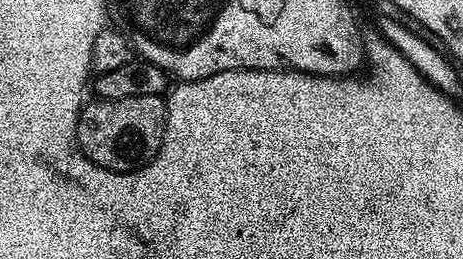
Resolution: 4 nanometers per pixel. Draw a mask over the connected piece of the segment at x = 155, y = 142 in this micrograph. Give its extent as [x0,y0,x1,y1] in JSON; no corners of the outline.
[77,95,166,171]

